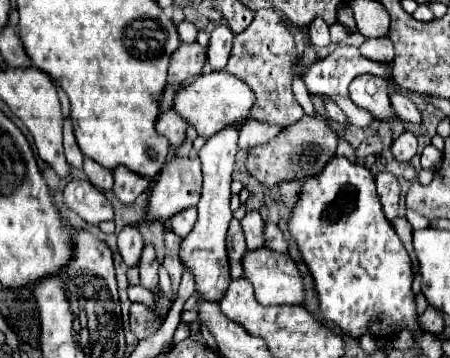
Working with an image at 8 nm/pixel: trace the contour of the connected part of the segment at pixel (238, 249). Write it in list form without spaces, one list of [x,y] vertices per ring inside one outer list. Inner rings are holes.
[[[232,218],[230,230],[228,230],[228,258],[230,258],[230,274],[232,278],[242,278],[242,268],[240,268],[240,258],[244,258],[246,252],[246,242],[244,242],[244,232],[240,228],[240,222]]]

